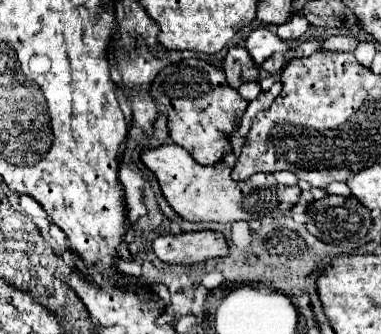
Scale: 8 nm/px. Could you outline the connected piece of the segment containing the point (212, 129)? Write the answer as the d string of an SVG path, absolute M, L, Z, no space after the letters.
M200 59L174 63L158 73L150 93L158 105L164 105L174 143L184 147L200 165L214 165L232 153L230 133L238 127L248 101L226 83L226 75L220 67Z

